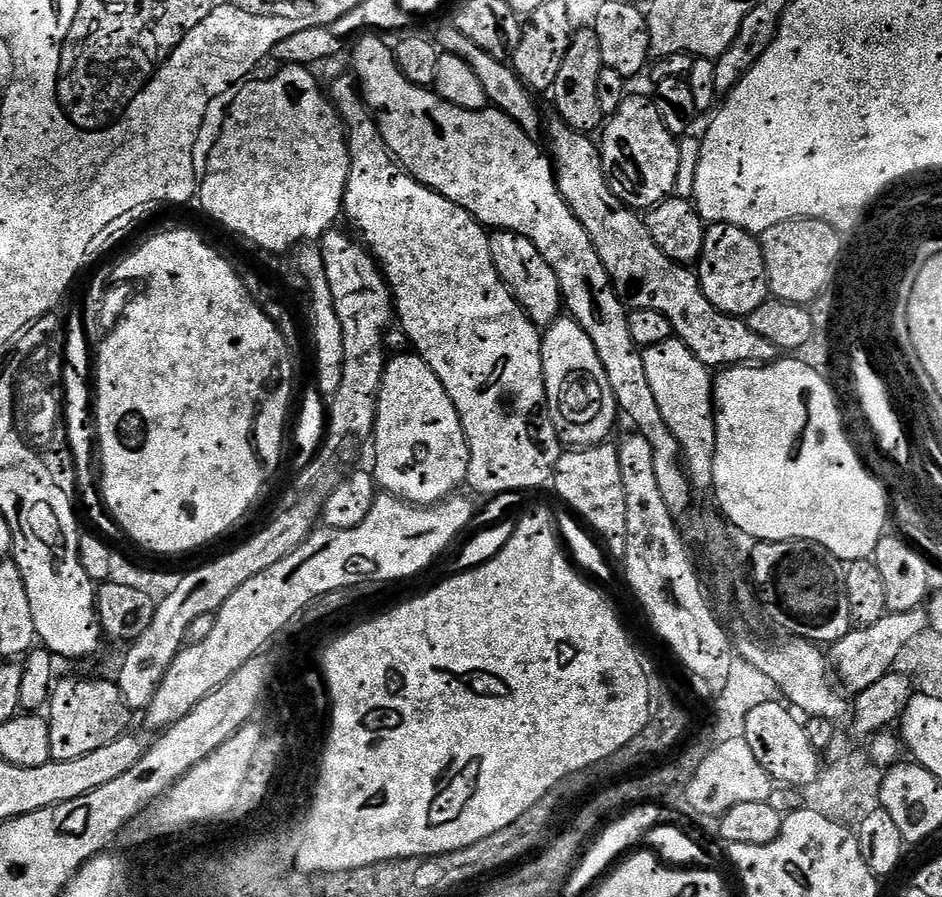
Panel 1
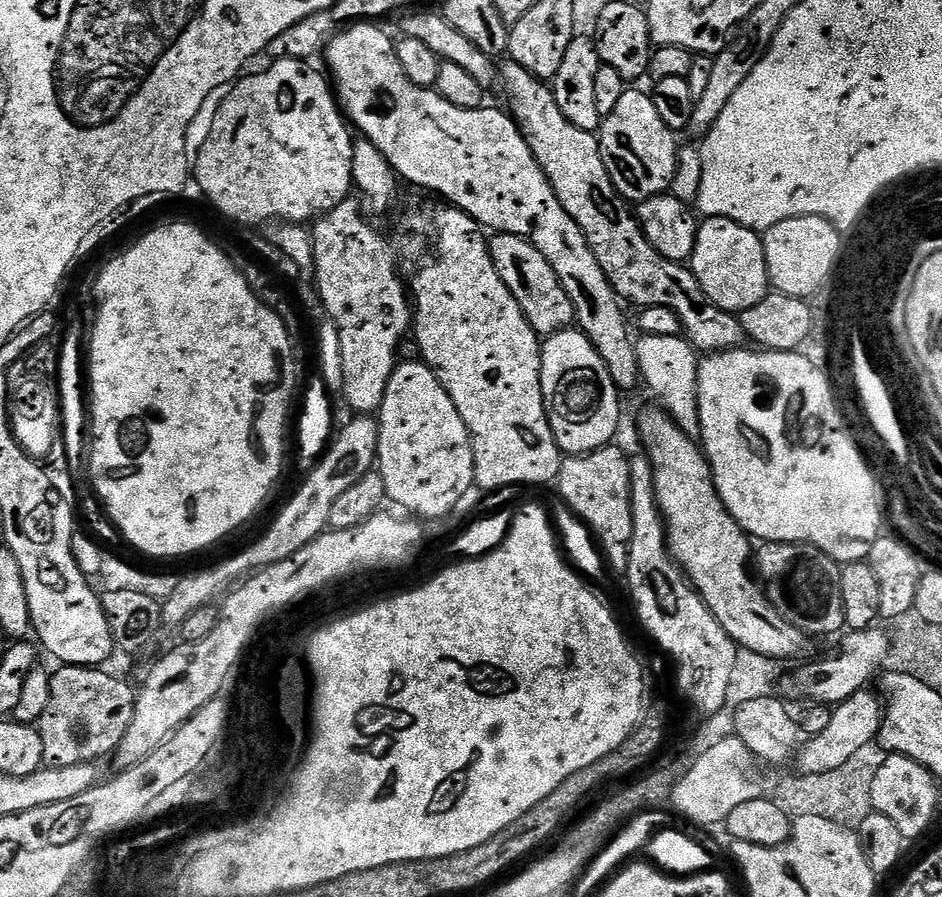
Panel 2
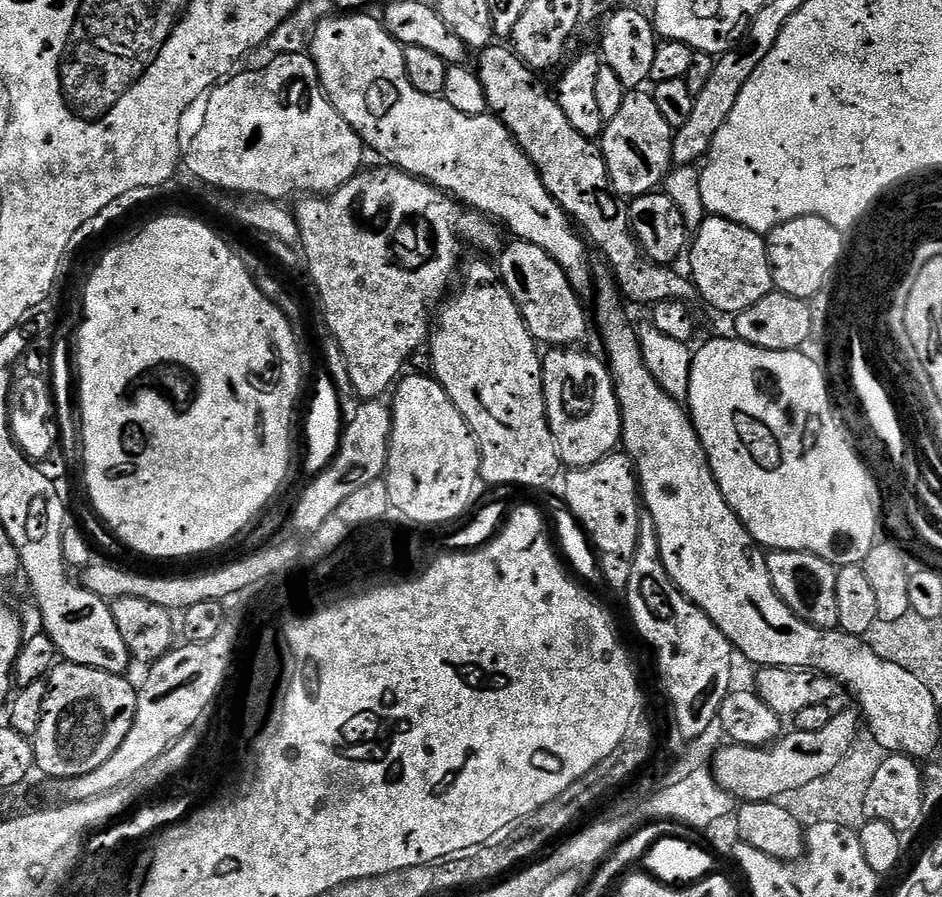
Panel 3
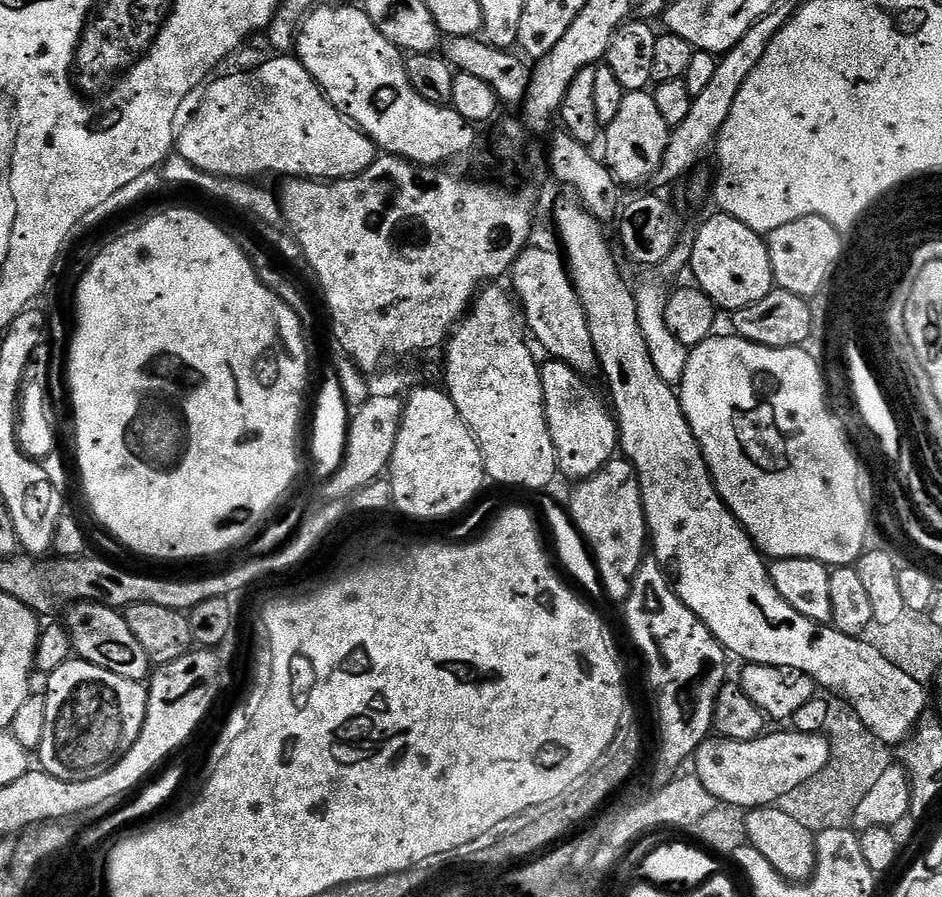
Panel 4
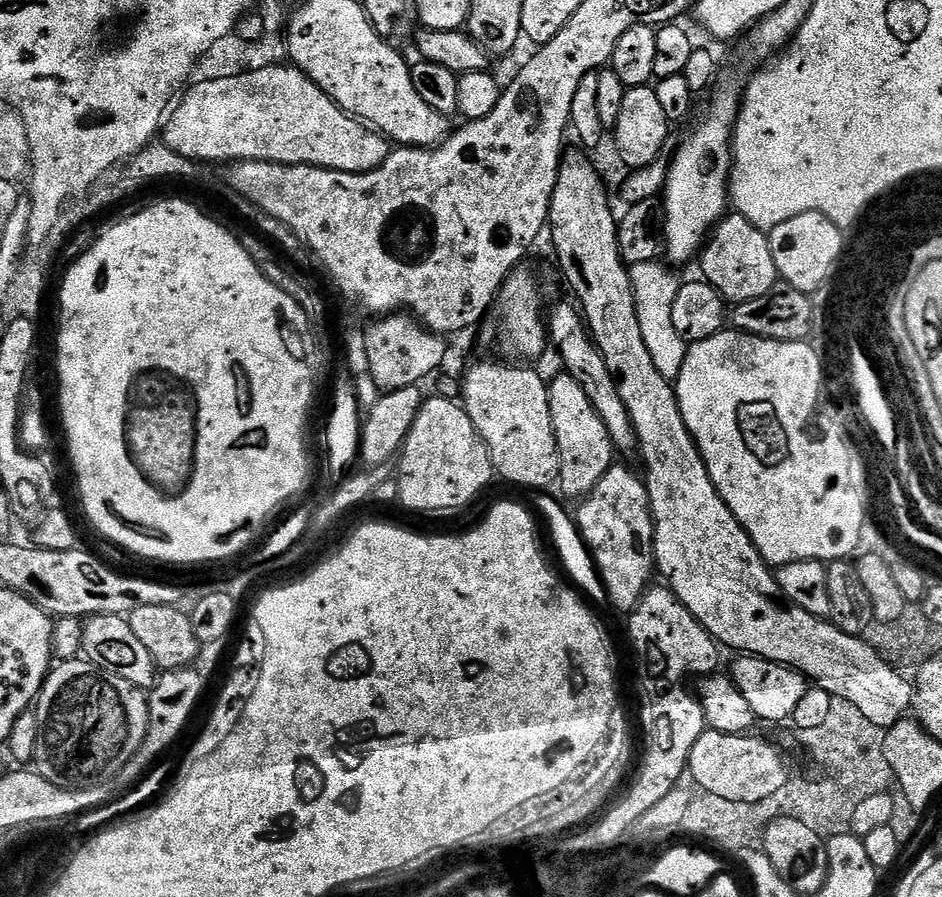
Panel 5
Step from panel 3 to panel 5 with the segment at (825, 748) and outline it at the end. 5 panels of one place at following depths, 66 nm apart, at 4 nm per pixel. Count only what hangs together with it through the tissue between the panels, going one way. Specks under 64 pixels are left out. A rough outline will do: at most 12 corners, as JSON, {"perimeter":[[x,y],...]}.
{"perimeter":[[707,730],[689,754],[697,789],[758,803],[790,781],[756,734]]}

